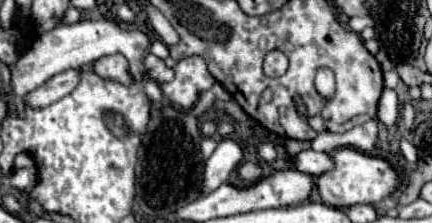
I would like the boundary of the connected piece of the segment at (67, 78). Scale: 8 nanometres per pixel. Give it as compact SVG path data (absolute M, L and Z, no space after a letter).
M66 70L66 72L60 72L56 76L52 76L50 80L46 80L46 84L42 84L42 88L36 88L34 92L26 94L26 104L32 106L32 108L40 108L40 106L46 106L46 104L52 104L54 100L60 100L62 96L70 94L78 82L80 82L80 72L82 70Z

